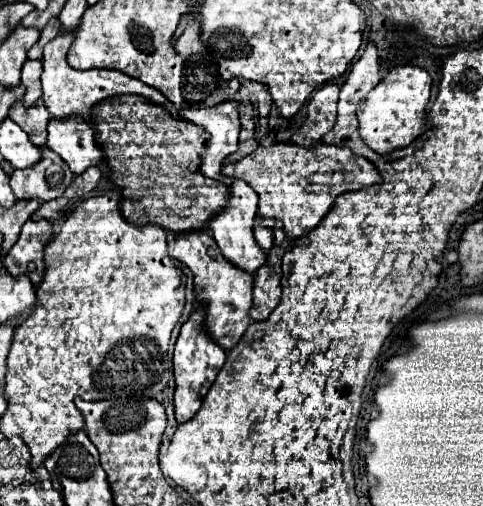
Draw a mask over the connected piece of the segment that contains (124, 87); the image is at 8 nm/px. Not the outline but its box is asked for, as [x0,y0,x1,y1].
[42,32,178,122]

